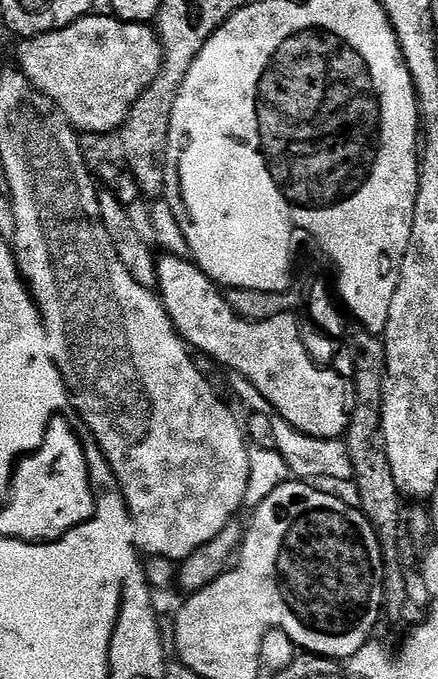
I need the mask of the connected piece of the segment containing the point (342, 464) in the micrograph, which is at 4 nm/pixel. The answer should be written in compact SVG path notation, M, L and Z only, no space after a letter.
M232 372L230 378L237 398L248 407L247 411L249 413L270 416L270 421L274 426L274 435L277 438L276 451L280 452L282 458L285 459L289 473L293 477L304 482L320 482L316 480L322 479L323 476L328 480L351 481L353 479L354 469L350 458L350 450L343 439L323 440L299 432L297 428L290 426L290 422L286 422L286 418L276 415L274 406L270 406L270 402L266 402L266 398L262 398L262 390L258 390L258 386L254 386L254 382L250 382L250 378L246 378L237 372Z

